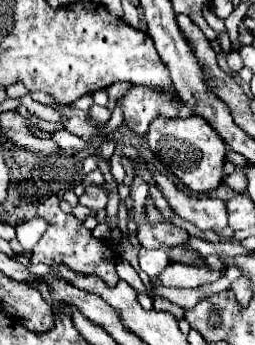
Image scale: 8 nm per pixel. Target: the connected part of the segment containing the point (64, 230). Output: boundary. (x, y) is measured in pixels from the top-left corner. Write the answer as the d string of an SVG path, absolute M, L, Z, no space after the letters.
M57 196L48 197L45 202L41 202L37 206L37 216L45 218L49 226L47 226L45 234L41 236L41 240L37 242L37 246L33 248L33 254L31 254L31 260L29 260L31 264L63 262L69 268L73 268L75 272L101 276L105 280L105 284L109 284L109 286L115 286L119 282L119 276L117 276L117 270L115 270L117 256L114 256L113 246L105 240L95 238L91 234L91 230L87 230L75 214L65 214L59 208L59 198Z

